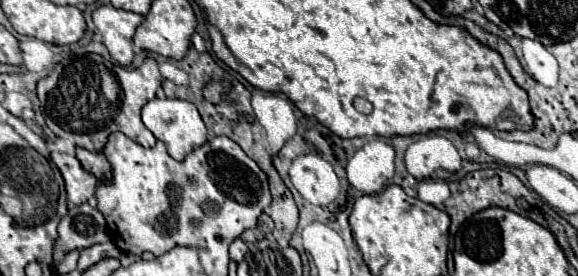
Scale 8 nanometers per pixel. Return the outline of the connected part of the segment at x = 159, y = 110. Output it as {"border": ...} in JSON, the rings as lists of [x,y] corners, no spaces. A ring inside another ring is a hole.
{"border":[[[151,99],[143,111],[141,111],[143,123],[145,127],[167,145],[167,151],[173,159],[183,159],[187,153],[191,153],[193,149],[201,147],[207,141],[207,129],[205,123],[199,117],[199,111],[193,103],[189,101],[181,101],[181,99]]]}

